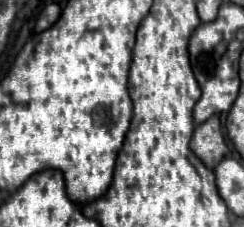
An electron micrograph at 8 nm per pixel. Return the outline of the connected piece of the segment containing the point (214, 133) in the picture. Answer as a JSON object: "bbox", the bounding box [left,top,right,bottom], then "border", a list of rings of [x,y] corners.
{"bbox":[190,115,228,169],"border":[[[216,115],[194,129],[190,147],[208,169],[214,169],[226,157],[228,147],[220,129],[220,119]]]}

